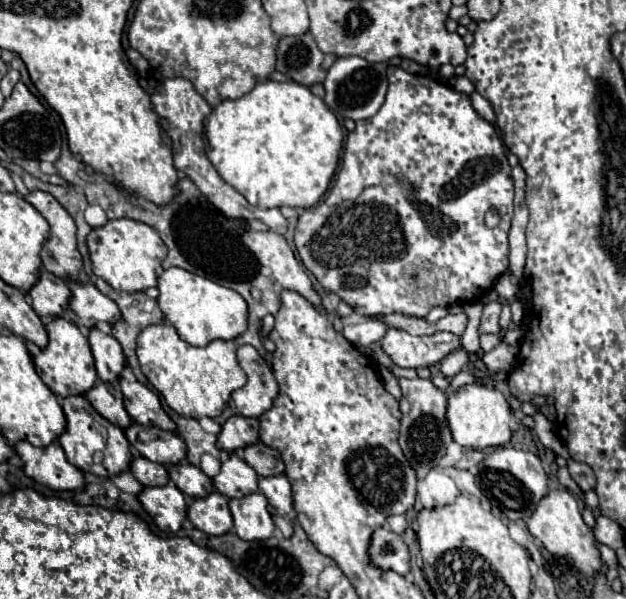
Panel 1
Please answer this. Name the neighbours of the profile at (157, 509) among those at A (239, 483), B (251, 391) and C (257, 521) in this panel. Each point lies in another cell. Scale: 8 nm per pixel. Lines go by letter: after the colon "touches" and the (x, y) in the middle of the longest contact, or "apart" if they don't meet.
A: apart
B: apart
C: apart

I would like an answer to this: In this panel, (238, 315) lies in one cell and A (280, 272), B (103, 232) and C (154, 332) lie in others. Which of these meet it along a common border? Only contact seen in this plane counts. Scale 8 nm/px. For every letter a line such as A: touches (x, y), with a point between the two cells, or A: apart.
A: apart
B: touches (157, 277)
C: touches (190, 343)

